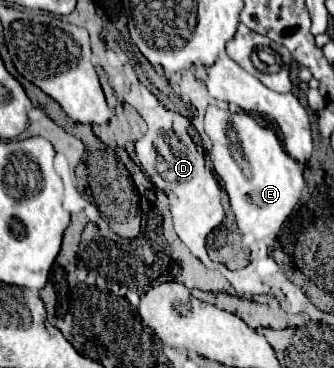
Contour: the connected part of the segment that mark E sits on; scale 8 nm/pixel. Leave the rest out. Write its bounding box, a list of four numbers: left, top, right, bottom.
[206,106,304,240]

